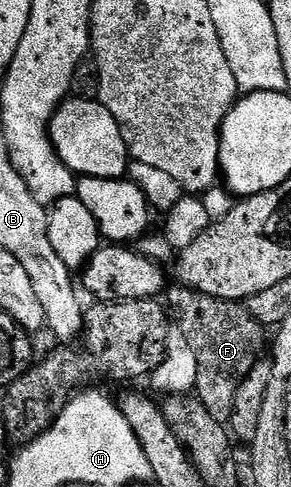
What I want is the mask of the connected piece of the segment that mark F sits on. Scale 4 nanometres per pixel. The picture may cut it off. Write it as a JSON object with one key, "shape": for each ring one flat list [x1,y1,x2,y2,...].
{"shape":[[174,287,166,289,165,304,177,330,185,334,189,346,193,346,193,354,197,354,194,395,203,403,205,410,209,410,211,417,226,425,237,398,237,386,245,382,255,363,264,359,269,344,268,337,267,340,263,337,265,329,257,322,257,318,249,314,246,303,206,296,196,288]]}

